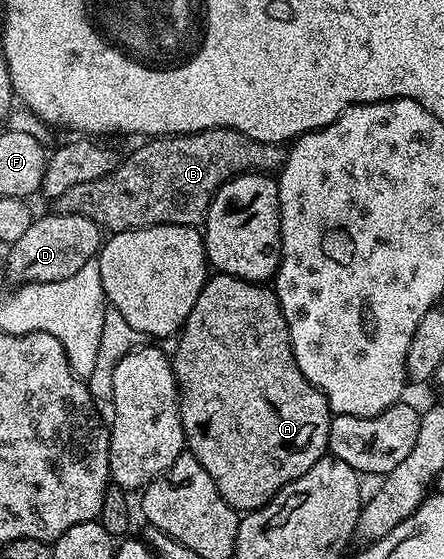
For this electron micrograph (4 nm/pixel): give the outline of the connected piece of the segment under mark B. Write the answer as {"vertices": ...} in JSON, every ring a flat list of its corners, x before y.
{"vertices":[[216,128,199,130,196,134,159,136,147,140,128,158,124,157,109,176,89,184,77,184,69,192,61,192,53,206,60,214,80,214,93,220,104,231,140,230,143,226,193,226,202,227,207,220,207,210,215,193,238,174,266,174,278,171,283,165,285,150,273,142,253,140,236,130]]}

